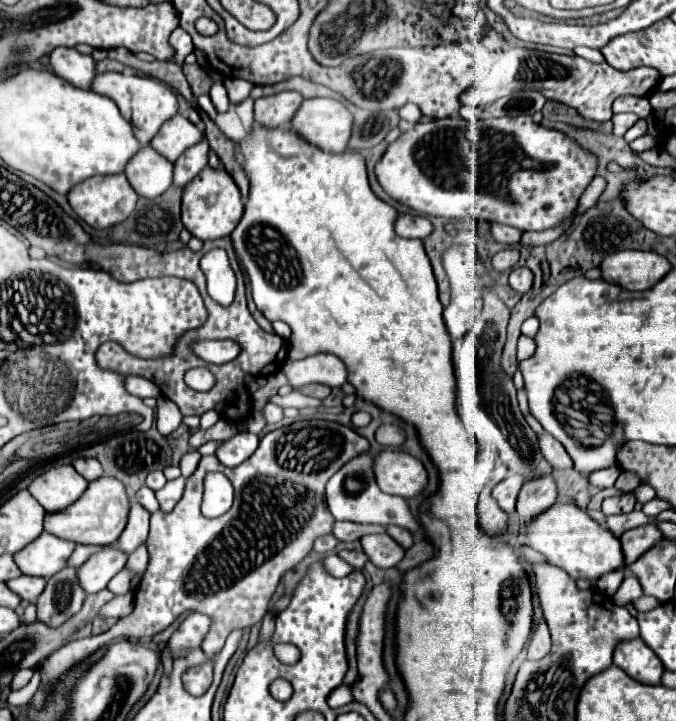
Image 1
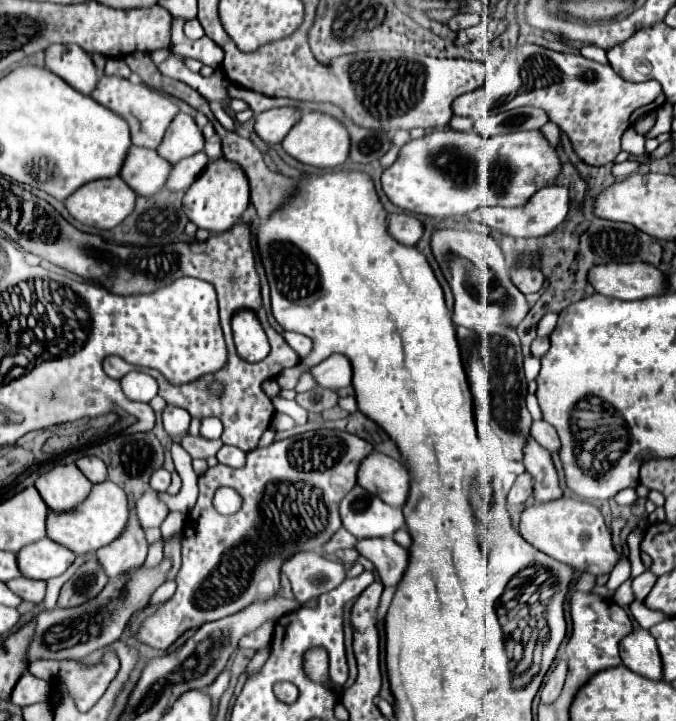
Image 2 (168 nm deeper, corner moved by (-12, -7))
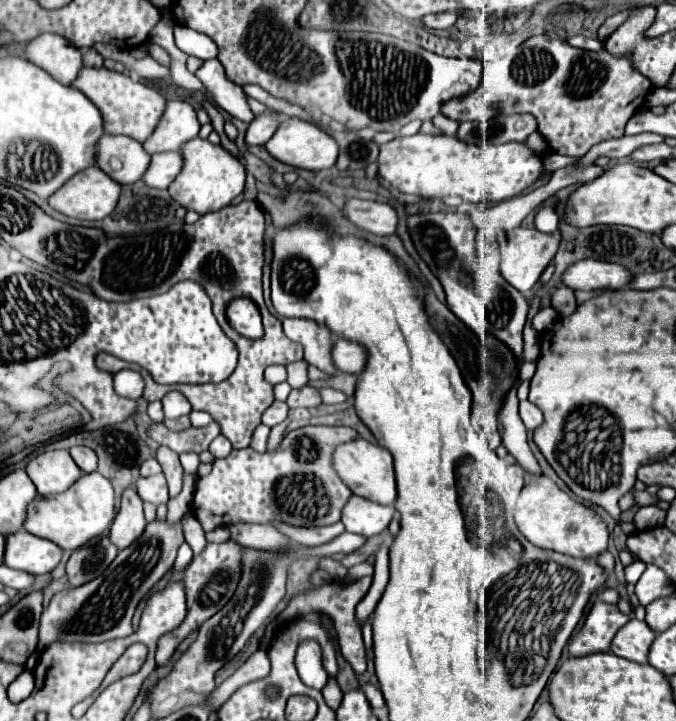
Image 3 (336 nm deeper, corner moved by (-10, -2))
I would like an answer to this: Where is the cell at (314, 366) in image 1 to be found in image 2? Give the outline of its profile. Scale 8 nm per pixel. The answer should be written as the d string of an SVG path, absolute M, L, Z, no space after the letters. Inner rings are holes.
M336 353L336 355L330 355L328 359L324 359L320 365L316 365L312 369L312 375L320 387L340 389L340 387L348 387L352 383L352 365L346 355Z

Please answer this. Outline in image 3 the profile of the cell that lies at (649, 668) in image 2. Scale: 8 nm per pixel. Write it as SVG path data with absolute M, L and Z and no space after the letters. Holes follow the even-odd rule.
M632 618L626 626L622 626L622 630L618 630L610 650L620 658L646 664L654 636L654 630L646 622Z

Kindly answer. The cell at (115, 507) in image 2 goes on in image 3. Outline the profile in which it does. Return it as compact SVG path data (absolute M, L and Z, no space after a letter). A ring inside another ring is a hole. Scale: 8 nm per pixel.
M90 472L90 474L82 474L82 478L62 494L50 498L36 498L30 504L26 530L34 536L42 536L58 544L62 550L78 550L92 538L104 536L114 516L116 516L116 508L114 508L112 484L102 474Z

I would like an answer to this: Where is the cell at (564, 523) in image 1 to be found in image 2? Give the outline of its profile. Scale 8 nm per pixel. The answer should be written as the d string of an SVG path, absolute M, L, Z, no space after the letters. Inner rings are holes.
M560 497L548 503L530 505L520 515L520 533L532 547L572 565L576 571L602 575L610 573L618 561L618 553L612 547L610 529L606 527L600 509L586 501Z

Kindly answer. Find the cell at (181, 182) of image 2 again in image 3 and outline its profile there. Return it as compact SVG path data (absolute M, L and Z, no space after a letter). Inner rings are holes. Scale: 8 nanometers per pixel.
M162 152L162 154L152 154L150 170L144 174L144 182L154 188L168 188L174 178L180 174L184 166L182 152Z

